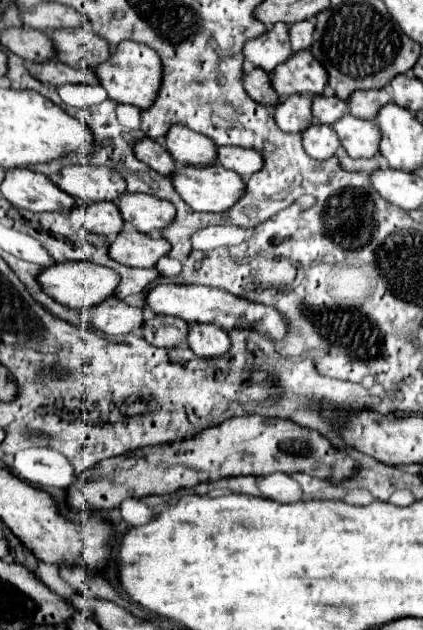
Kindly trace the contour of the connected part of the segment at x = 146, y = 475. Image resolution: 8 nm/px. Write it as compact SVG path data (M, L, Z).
M244 416L206 428L186 440L146 446L102 460L78 476L74 488L68 488L68 500L78 510L112 510L126 498L172 494L180 488L192 488L200 482L220 480L224 476L262 476L272 472L306 472L318 478L342 480L342 476L354 472L354 460L334 450L318 432L306 430L290 420Z

